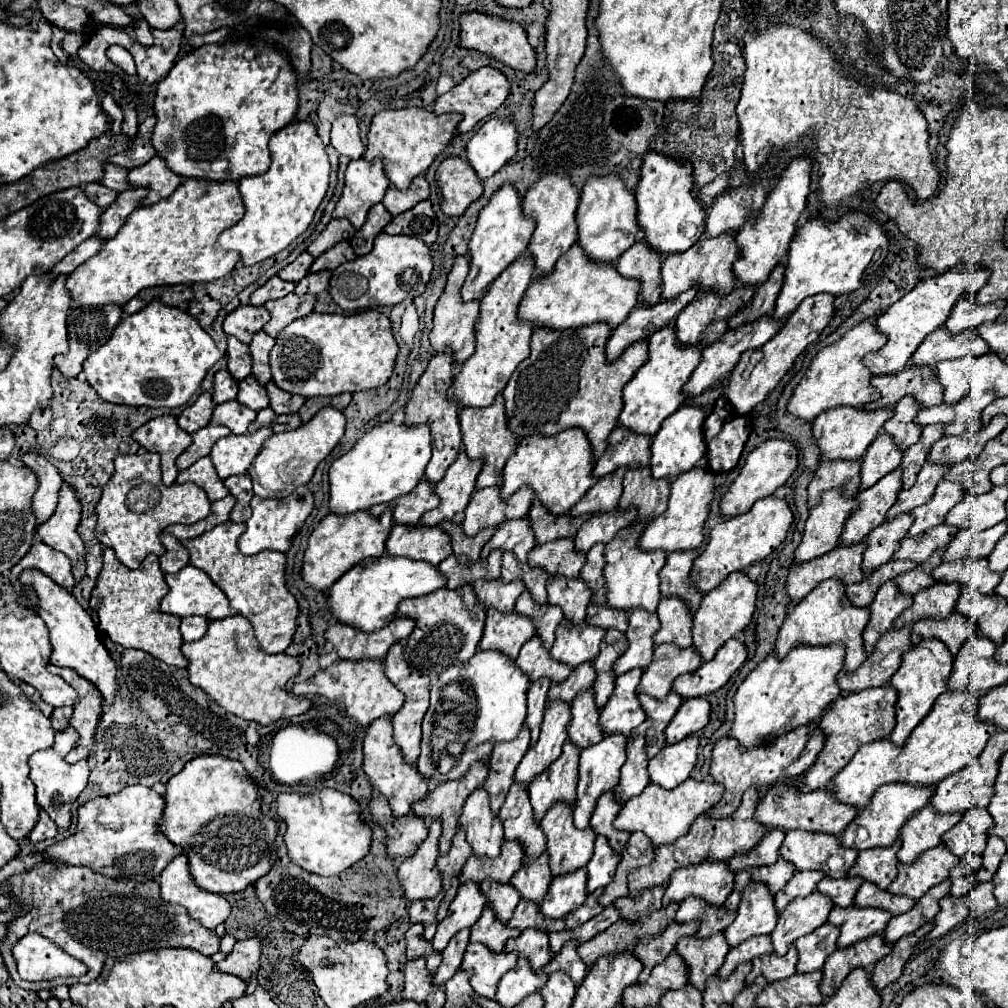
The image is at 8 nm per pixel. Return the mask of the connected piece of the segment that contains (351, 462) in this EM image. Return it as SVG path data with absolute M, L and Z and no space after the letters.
M392 421L374 425L360 441L330 467L330 511L348 515L358 509L370 509L376 503L388 503L410 493L424 477L430 461L430 427L428 425L396 425Z

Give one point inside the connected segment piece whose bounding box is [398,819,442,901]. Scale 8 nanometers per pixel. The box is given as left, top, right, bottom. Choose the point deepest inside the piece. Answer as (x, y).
(418, 875)

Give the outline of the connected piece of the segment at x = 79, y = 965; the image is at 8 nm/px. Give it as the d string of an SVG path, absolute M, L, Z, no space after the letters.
M30 933L16 943L14 959L20 977L26 981L82 977L88 971L80 959L64 953L64 949L38 933Z

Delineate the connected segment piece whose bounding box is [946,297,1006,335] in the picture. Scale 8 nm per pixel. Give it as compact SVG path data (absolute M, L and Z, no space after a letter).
M960 297L946 321L946 327L956 335L962 333L968 327L976 327L984 321L994 321L1000 317L1000 313L1004 311L1006 301L1000 303L988 303L988 305L978 305L976 299L972 297Z

